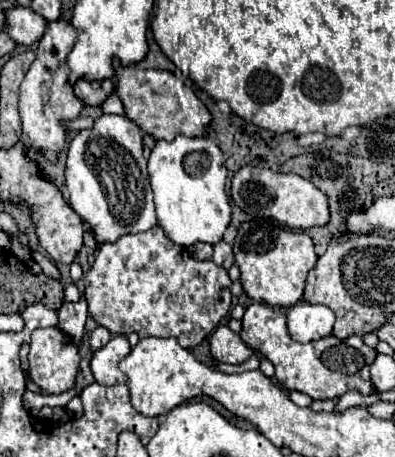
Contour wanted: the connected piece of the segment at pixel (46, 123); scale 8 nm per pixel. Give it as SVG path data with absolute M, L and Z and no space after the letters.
M56 20L48 22L48 30L38 42L38 54L30 70L26 72L22 86L20 86L20 118L22 118L22 132L30 142L30 148L42 154L48 162L56 164L58 156L66 144L68 128L64 126L66 120L76 120L82 114L84 104L74 96L74 88L68 84L68 68L66 56L76 42L76 32L70 22Z

